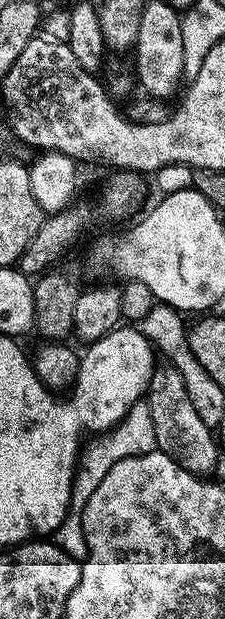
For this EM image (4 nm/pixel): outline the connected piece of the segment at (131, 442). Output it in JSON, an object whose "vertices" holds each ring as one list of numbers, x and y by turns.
{"vertices":[[145,401,134,405,116,427,110,427,108,431,93,437,86,447,84,444,73,476,73,492,69,502,69,511,55,532,57,546,62,547,71,558,78,561,84,560,85,554,89,550,83,533,81,514,85,512,85,506,91,493,95,493,95,489,99,489,99,481,103,481,103,477,107,477,107,469,111,469,111,465,119,465,119,461,123,461,127,457,146,455,156,450,158,450,158,445,155,437,155,421,148,402]]}

